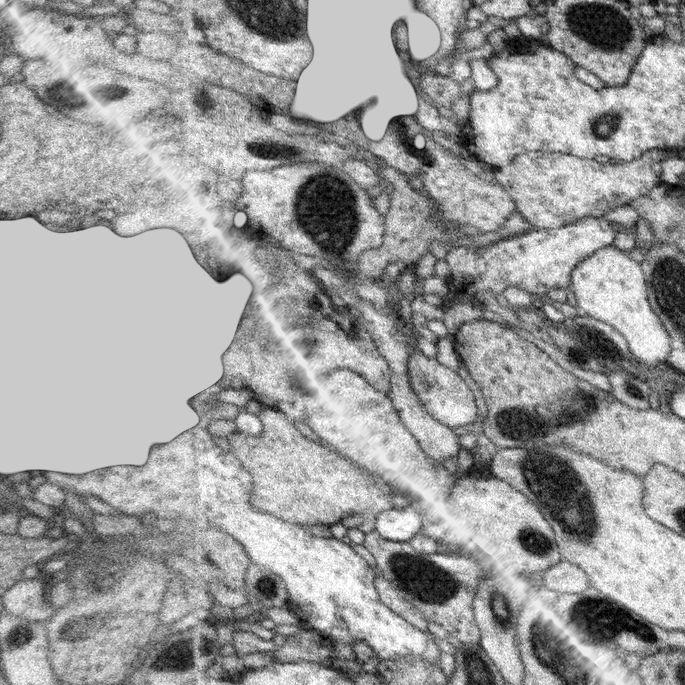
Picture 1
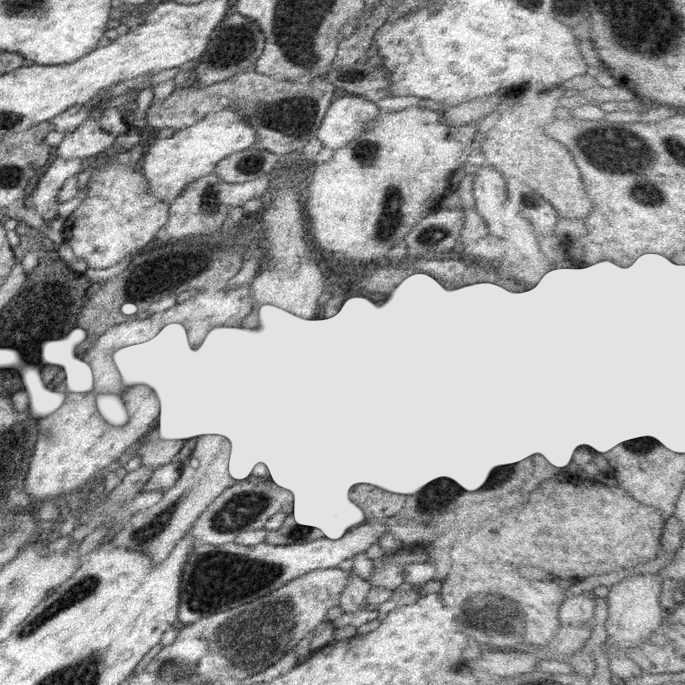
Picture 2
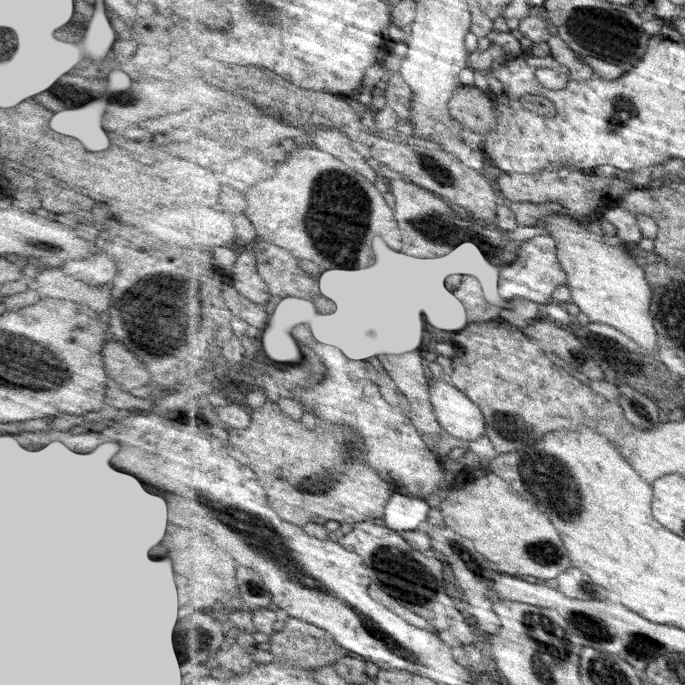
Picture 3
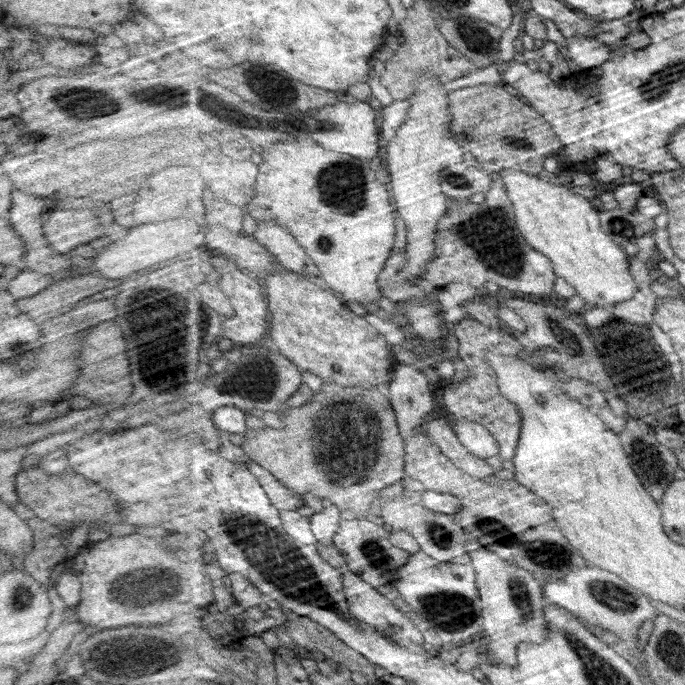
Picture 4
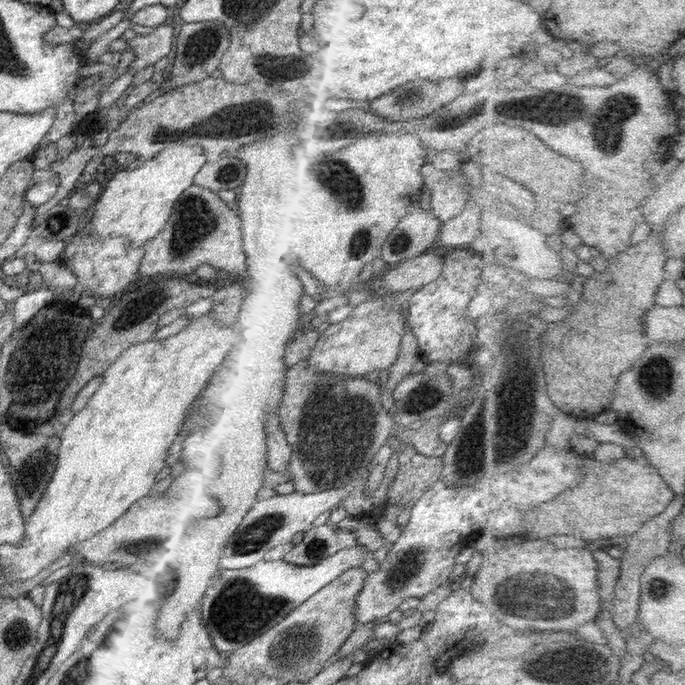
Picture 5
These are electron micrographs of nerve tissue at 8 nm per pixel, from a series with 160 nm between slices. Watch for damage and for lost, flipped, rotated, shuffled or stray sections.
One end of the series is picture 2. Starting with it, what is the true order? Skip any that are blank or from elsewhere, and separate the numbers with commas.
2, 5, 4, 3, 1

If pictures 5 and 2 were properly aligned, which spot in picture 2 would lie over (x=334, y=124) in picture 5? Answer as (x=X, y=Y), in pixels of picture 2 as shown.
(x=374, y=119)

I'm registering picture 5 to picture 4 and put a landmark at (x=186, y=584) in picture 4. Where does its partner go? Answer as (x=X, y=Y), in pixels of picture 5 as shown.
(x=495, y=591)

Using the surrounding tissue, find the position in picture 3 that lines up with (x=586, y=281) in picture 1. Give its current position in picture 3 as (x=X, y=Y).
(x=591, y=286)

